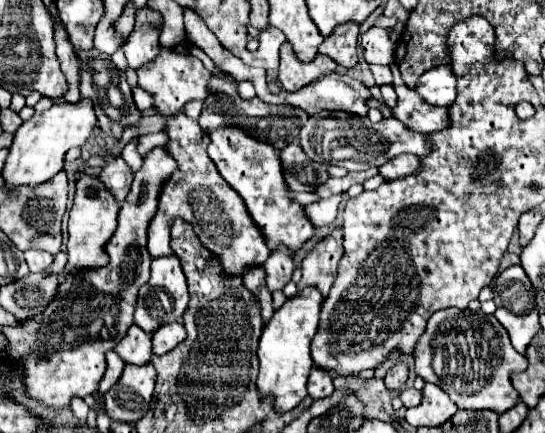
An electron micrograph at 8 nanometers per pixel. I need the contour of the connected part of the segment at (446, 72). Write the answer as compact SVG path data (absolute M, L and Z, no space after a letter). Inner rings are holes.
M436 66L420 76L414 90L432 106L448 106L456 98L456 78L450 66Z

